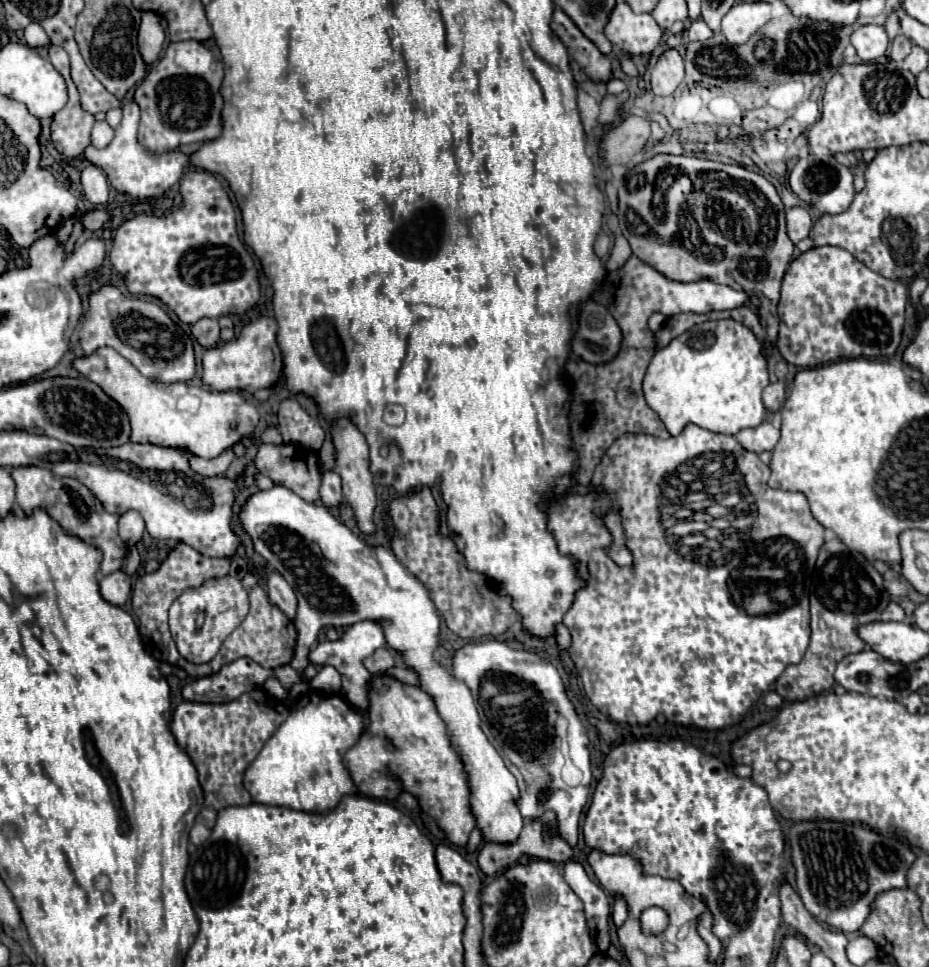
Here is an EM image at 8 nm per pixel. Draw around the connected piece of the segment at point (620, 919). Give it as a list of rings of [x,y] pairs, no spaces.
[[[614,895],[614,911],[612,911],[612,921],[616,923],[616,927],[620,927],[628,917],[628,905],[624,901],[622,895]]]

